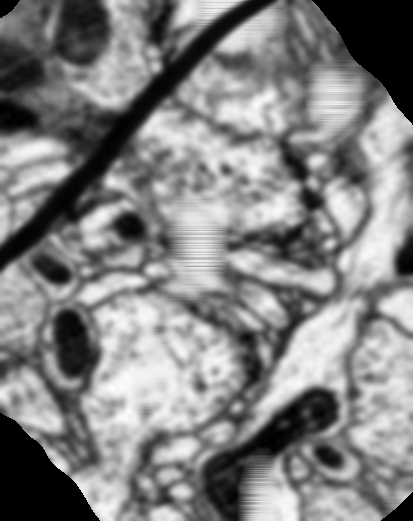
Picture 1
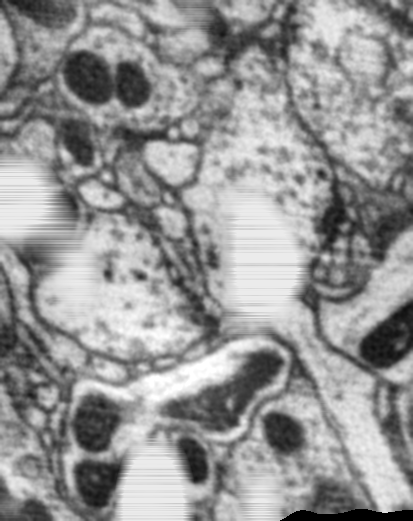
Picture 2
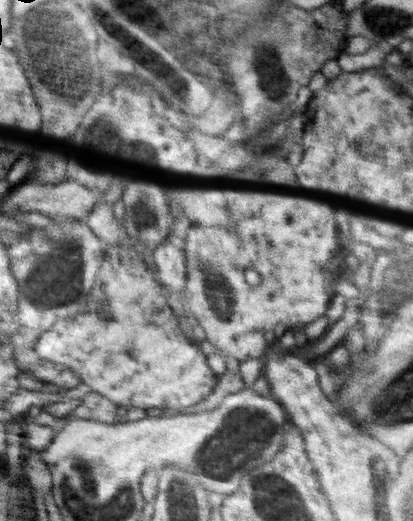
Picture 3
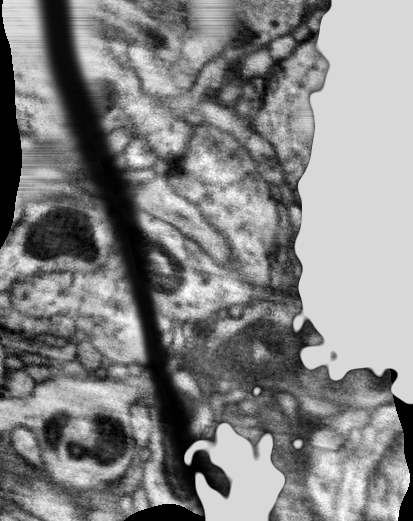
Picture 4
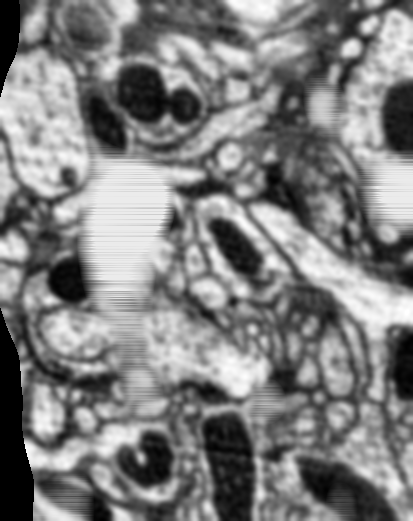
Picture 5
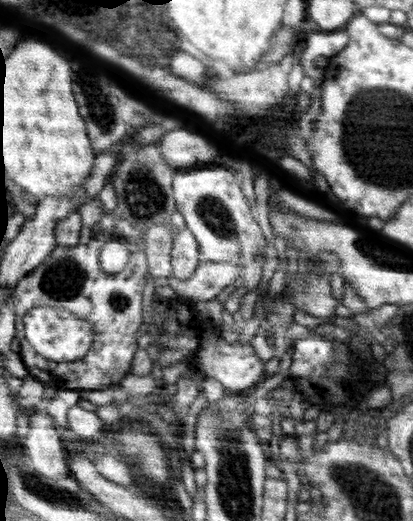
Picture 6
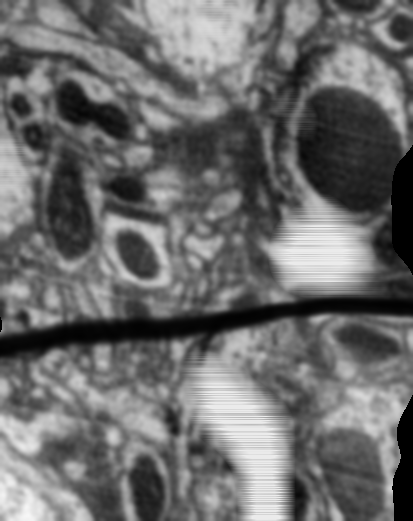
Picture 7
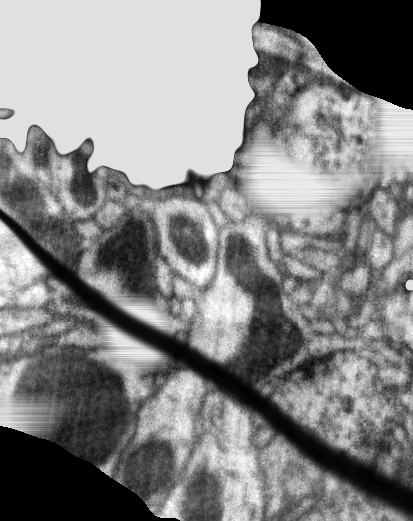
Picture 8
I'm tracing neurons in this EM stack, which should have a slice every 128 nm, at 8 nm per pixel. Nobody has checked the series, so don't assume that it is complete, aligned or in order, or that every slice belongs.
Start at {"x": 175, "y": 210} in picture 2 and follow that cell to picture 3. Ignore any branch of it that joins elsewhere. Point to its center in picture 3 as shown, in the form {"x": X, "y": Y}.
{"x": 169, "y": 263}

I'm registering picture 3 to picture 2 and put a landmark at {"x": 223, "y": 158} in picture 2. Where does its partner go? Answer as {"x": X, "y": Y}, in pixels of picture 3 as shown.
{"x": 237, "y": 204}

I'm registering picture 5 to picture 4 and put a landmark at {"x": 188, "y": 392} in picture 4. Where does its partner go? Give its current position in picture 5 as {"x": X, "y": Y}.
{"x": 296, "y": 395}

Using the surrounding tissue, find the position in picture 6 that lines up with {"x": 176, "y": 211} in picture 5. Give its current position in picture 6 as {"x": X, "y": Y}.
{"x": 169, "y": 194}

